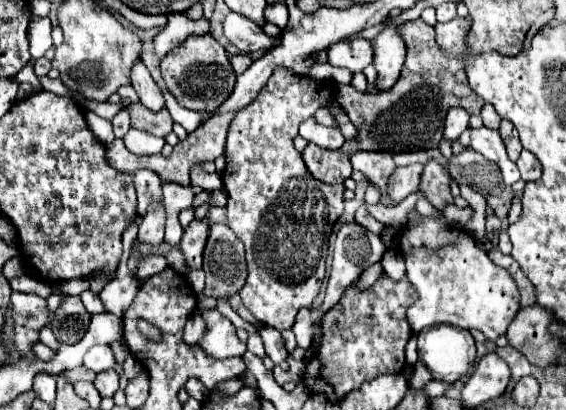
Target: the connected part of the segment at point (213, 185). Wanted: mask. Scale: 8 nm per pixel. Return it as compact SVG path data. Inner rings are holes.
M200 165L192 167L190 177L192 177L192 185L200 186L203 190L221 190L223 188L222 176L218 173L204 173L200 169Z

